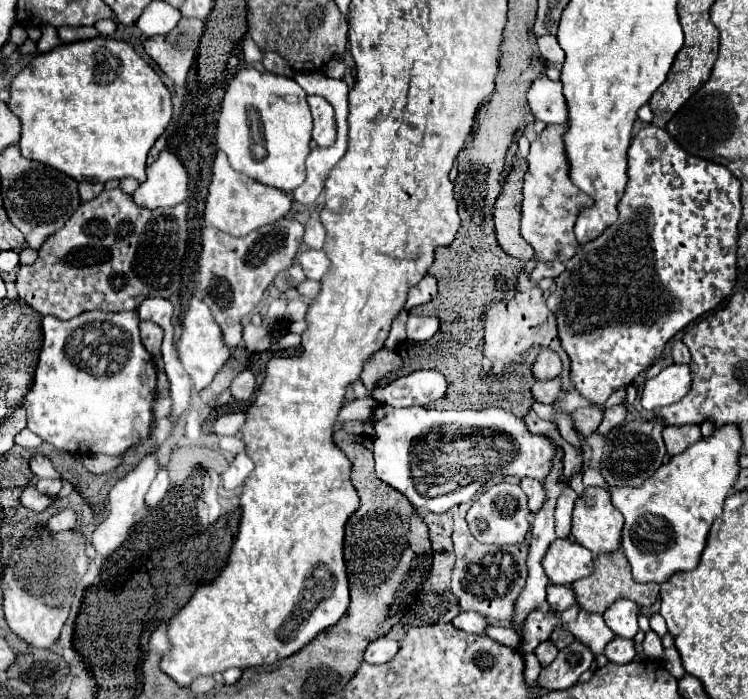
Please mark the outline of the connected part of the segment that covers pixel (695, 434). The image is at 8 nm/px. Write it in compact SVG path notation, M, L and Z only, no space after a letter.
M686 424L686 426L666 426L664 432L664 444L670 456L684 452L690 444L698 442L702 438L700 434L700 426L696 424Z

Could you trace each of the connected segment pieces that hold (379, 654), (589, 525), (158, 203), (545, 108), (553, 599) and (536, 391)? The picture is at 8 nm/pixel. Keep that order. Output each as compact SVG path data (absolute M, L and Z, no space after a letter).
M382 636L382 638L368 644L368 648L364 652L364 662L368 662L368 664L386 664L396 656L398 650L400 650L400 644L396 640L390 640L390 638Z
M586 488L584 494L578 496L574 504L574 516L572 516L572 536L576 538L578 544L586 546L594 556L614 552L620 548L620 534L622 534L624 518L620 510L614 508L610 500L610 490L608 488Z
M162 152L160 158L146 168L146 180L132 194L134 202L142 208L168 208L188 198L188 174L182 162Z
M538 76L528 92L528 106L536 120L544 124L566 124L566 100L562 96L562 82L552 82L548 76Z
M550 584L548 590L546 590L546 600L548 600L548 604L552 606L554 612L564 612L566 608L576 604L574 592L572 592L570 586L554 586L554 584Z
M558 378L536 382L532 386L532 398L534 398L534 402L540 402L540 404L552 404L560 392L562 392L562 388L560 388Z

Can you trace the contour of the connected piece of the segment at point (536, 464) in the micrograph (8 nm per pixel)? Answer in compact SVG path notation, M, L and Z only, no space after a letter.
M421 407L421 410L403 410L403 409L383 409L379 408L374 412L374 460L376 460L376 476L390 484L392 488L396 488L400 494L404 494L414 508L420 508L420 510L426 510L426 512L446 512L448 508L452 506L458 506L462 502L470 502L472 496L490 480L490 478L496 478L500 474L510 474L510 476L518 476L518 478L536 478L536 480L544 480L552 468L552 458L554 458L554 444L542 436L542 434L530 434L528 428L524 426L524 422L514 416L512 412L506 412L502 408L486 408L486 410L448 410L448 411L437 411L434 409L425 409Z

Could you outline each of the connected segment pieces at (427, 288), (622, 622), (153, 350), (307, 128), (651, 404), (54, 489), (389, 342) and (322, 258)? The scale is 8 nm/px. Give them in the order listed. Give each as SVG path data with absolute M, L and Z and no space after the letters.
M424 276L424 278L414 286L414 288L410 288L408 302L406 302L406 310L430 302L430 300L436 296L436 292L438 292L436 278L434 278L434 276Z
M616 600L604 614L606 624L616 632L620 638L634 638L638 628L638 606L632 600Z
M140 322L140 336L142 336L142 344L144 348L152 354L152 356L158 356L160 354L160 346L162 346L162 336L164 336L164 330L154 324L154 322Z
M244 68L230 80L222 100L220 118L216 124L216 144L228 156L230 166L234 170L290 194L306 178L304 160L310 152L310 142L312 142L312 116L308 110L306 92L294 78L280 76L268 70L260 72L256 68Z
M672 364L664 368L658 376L646 380L644 390L642 390L642 406L654 412L662 406L674 404L690 392L690 382L692 382L690 366Z
M38 480L36 488L38 488L42 494L46 494L46 496L50 496L50 498L56 498L58 492L60 492L60 488L62 488L62 480Z
M402 310L400 316L392 322L389 336L385 341L386 348L394 350L394 348L406 341L406 316L408 316L408 312Z
M302 250L296 256L296 262L302 266L306 278L320 280L324 272L330 268L330 262L322 250Z

